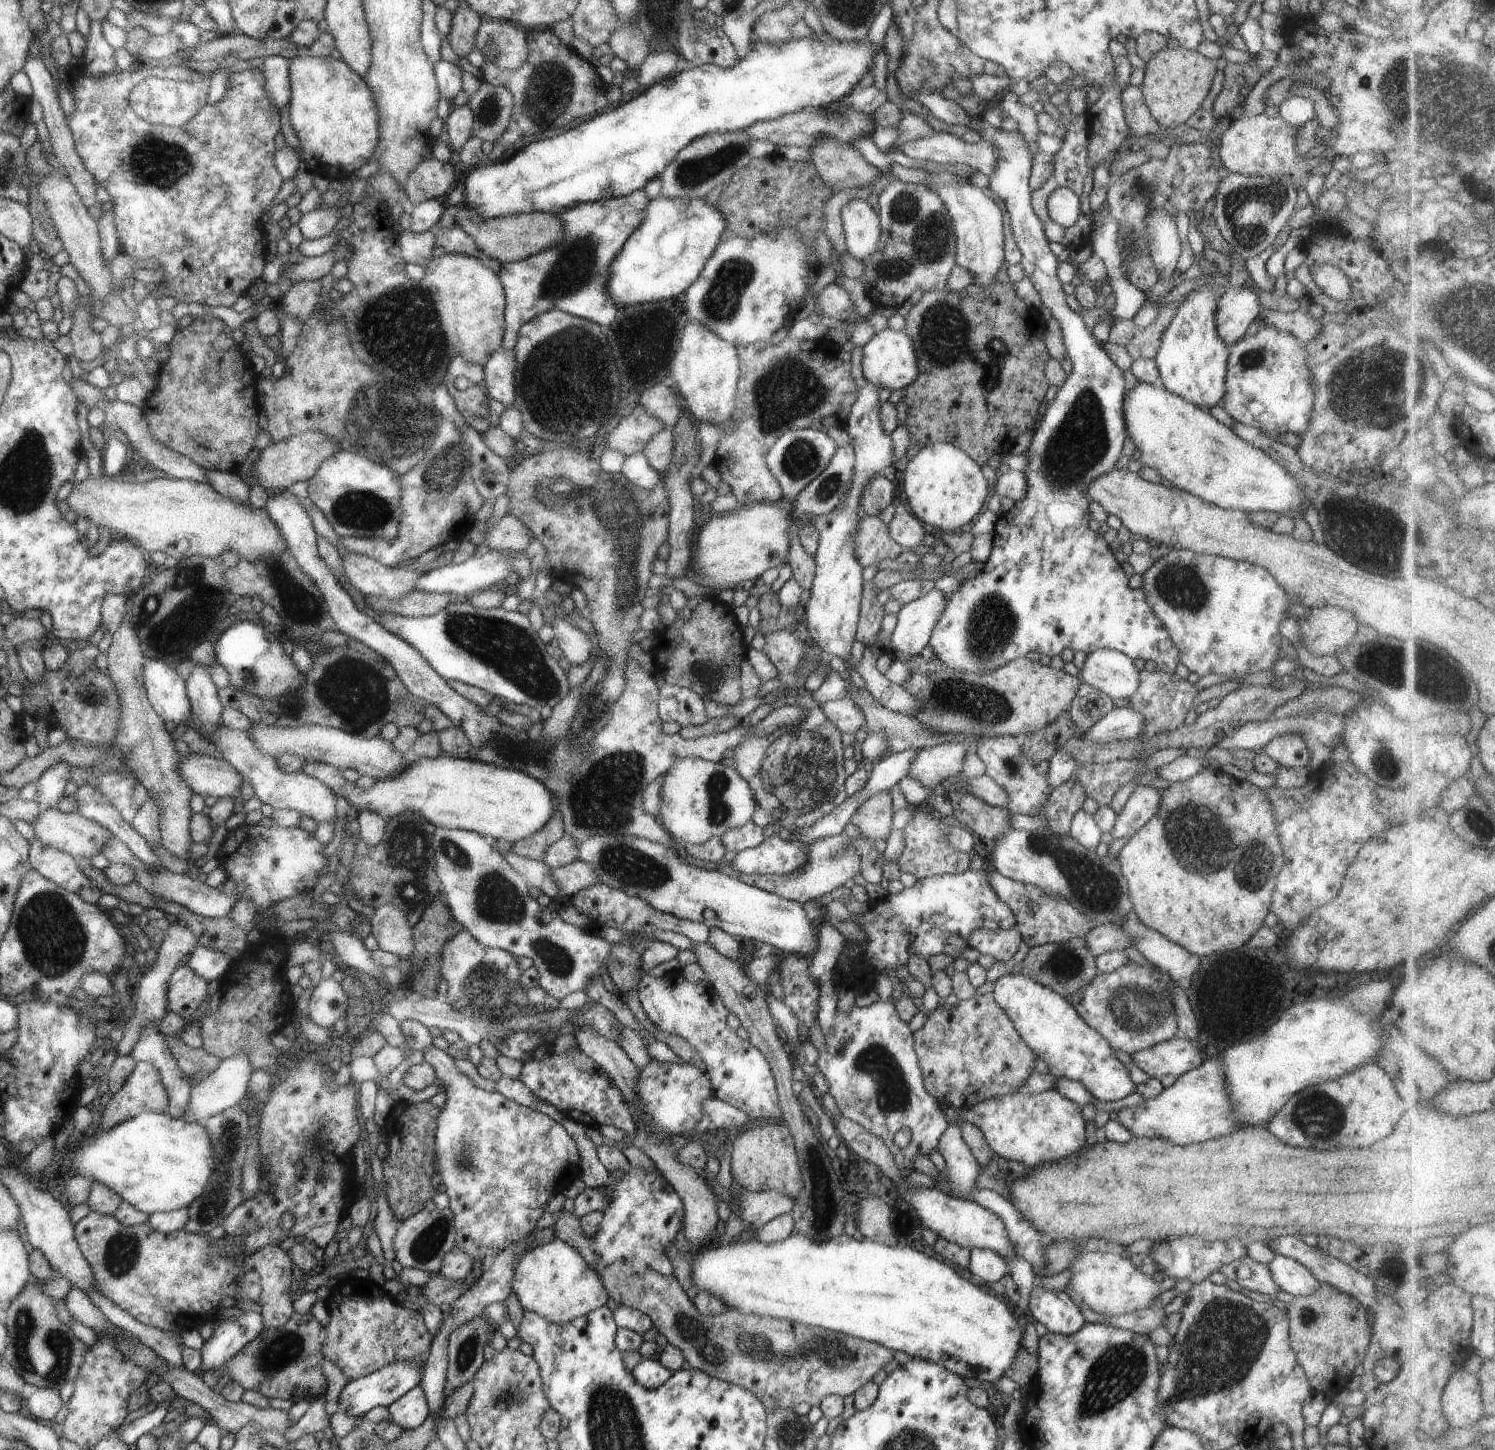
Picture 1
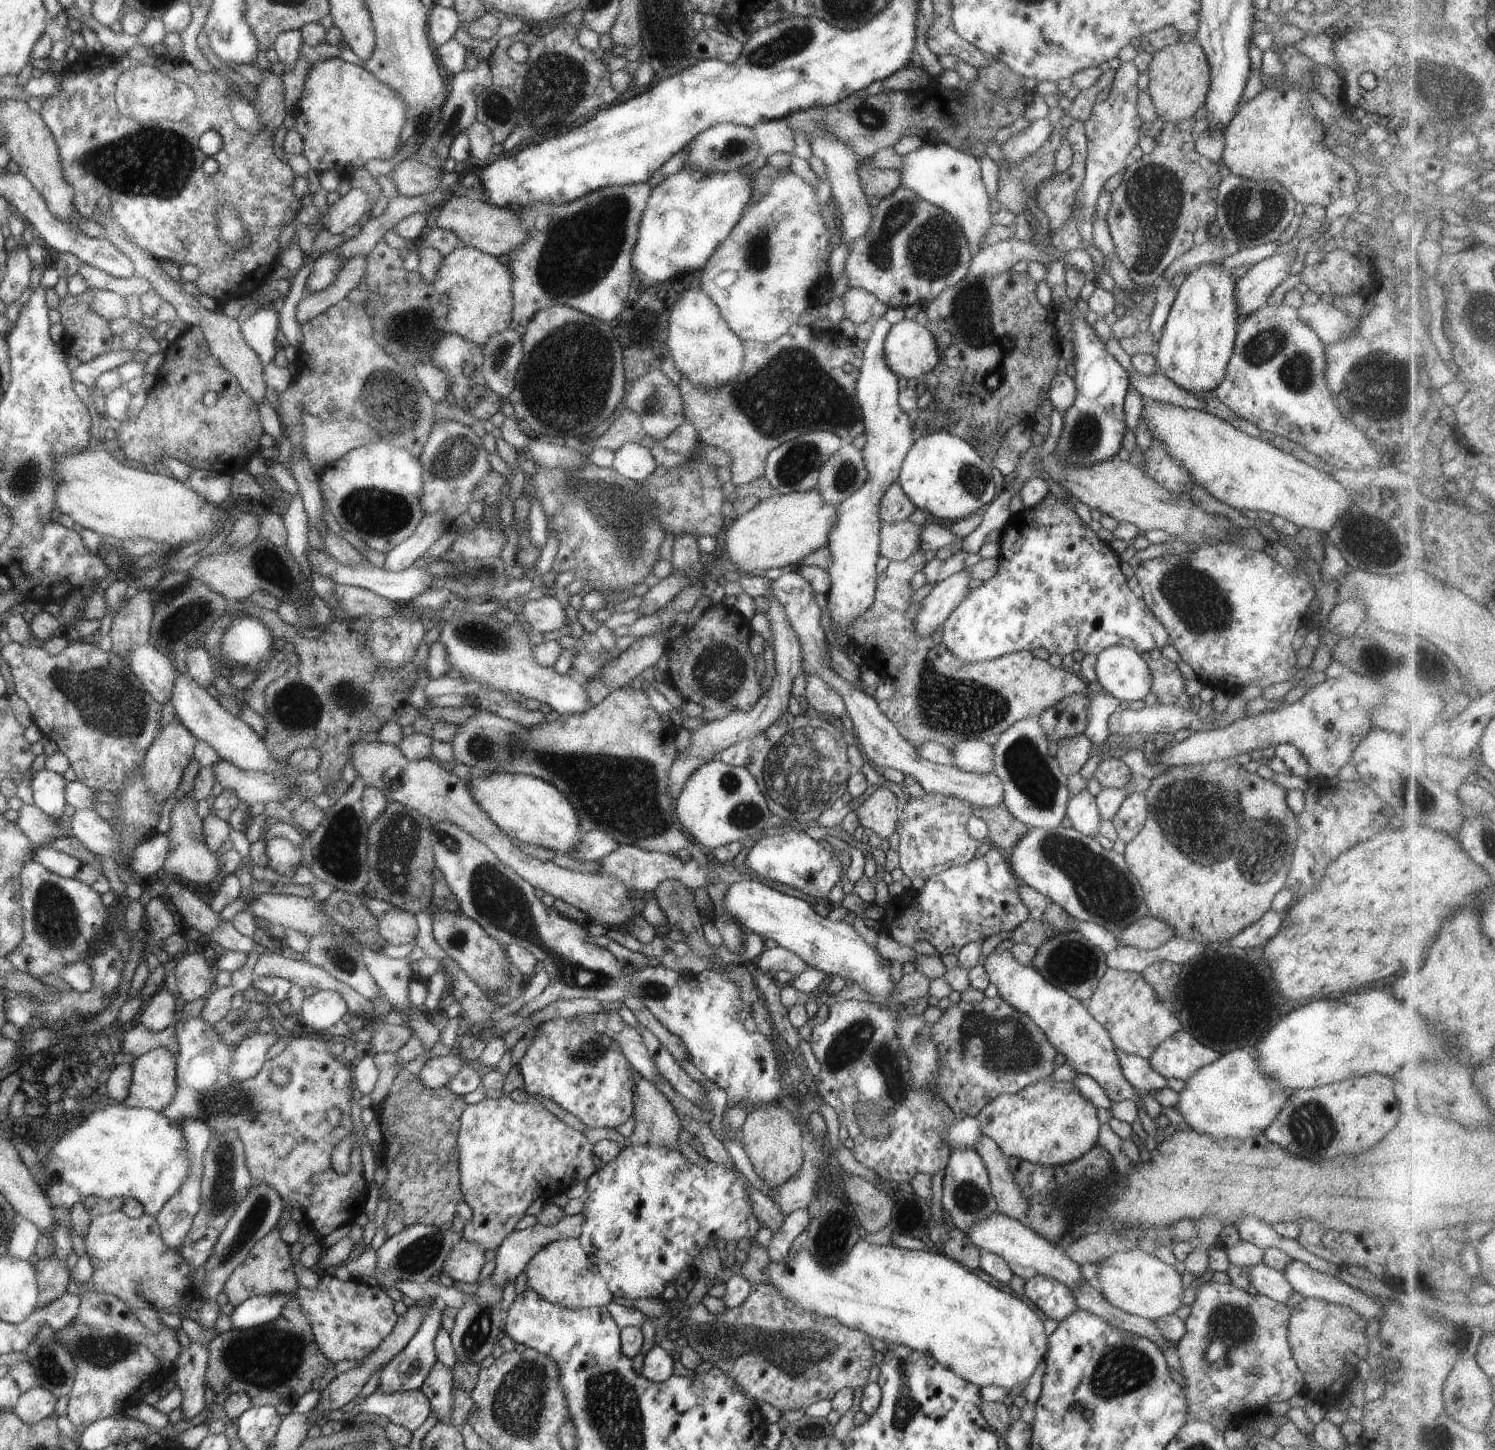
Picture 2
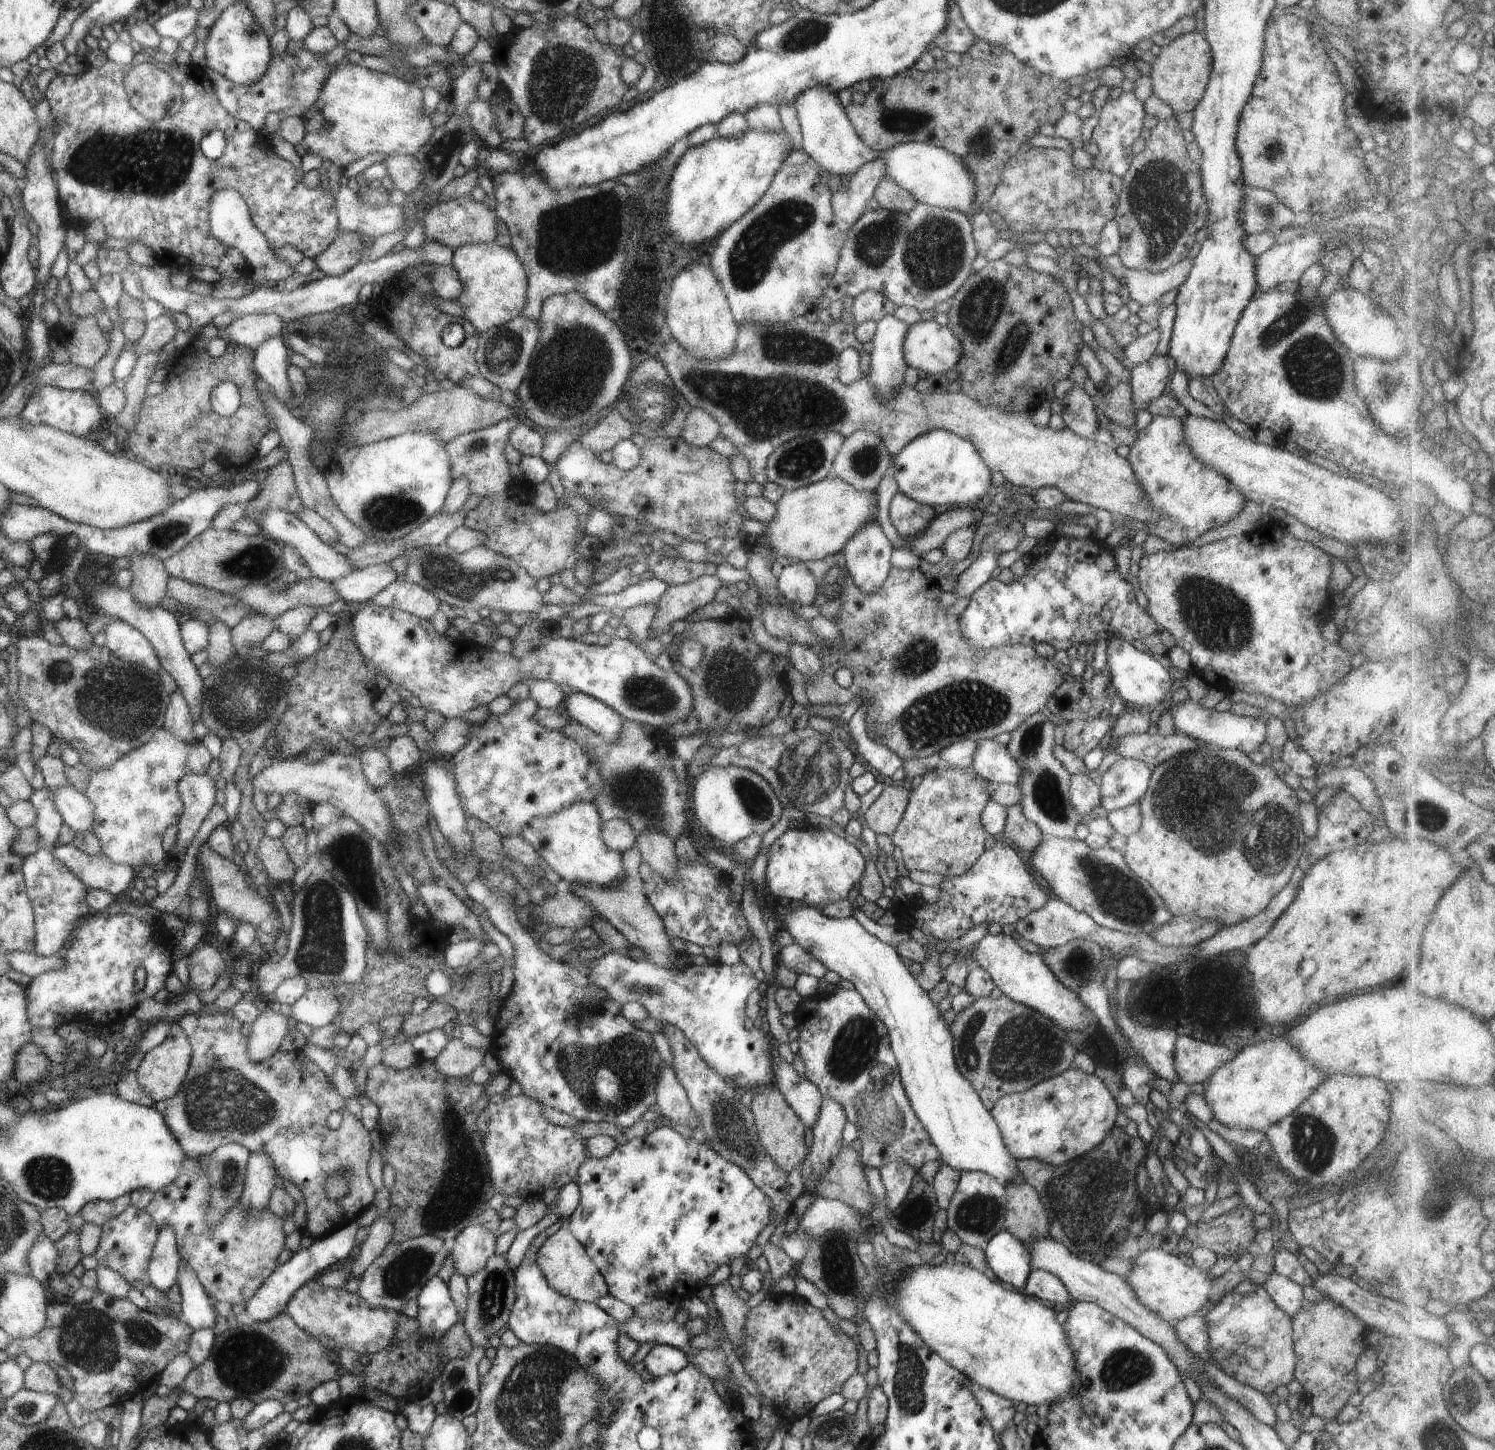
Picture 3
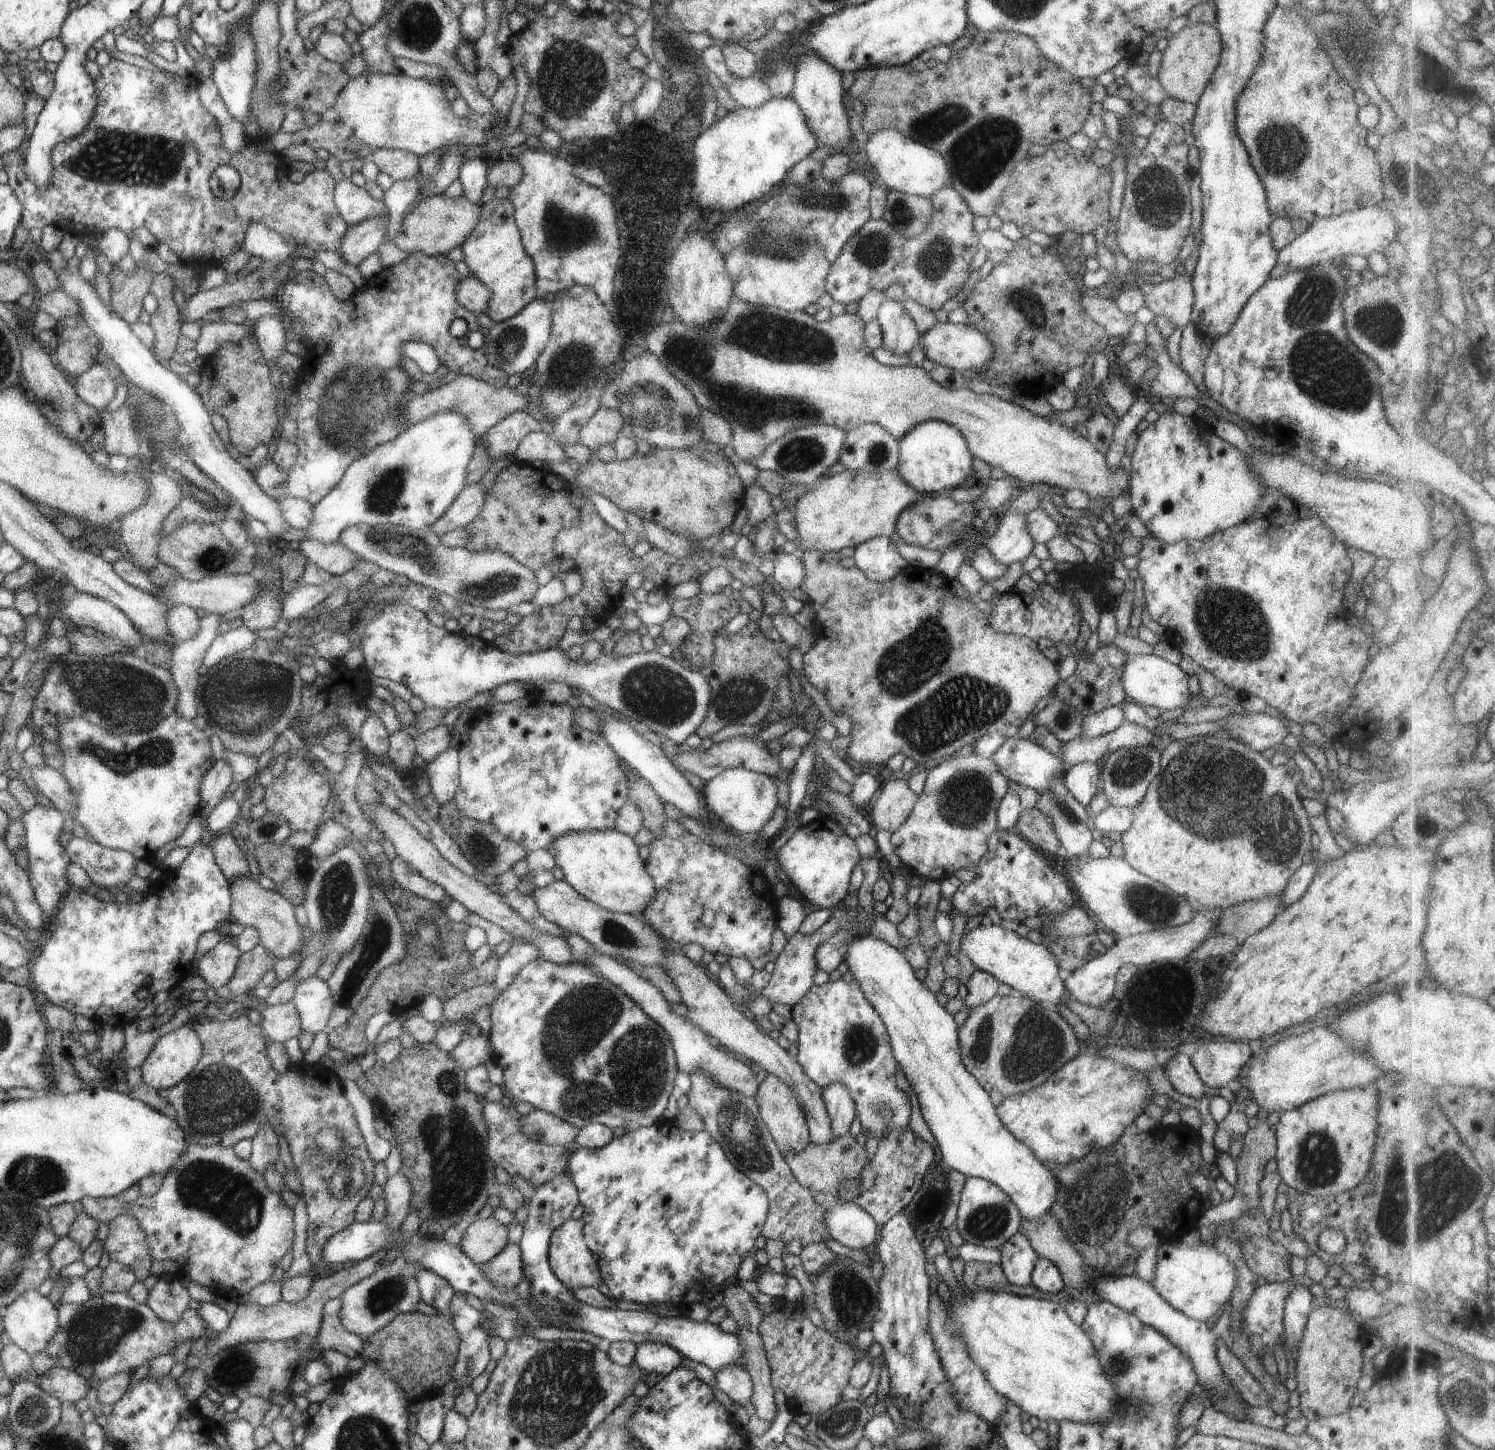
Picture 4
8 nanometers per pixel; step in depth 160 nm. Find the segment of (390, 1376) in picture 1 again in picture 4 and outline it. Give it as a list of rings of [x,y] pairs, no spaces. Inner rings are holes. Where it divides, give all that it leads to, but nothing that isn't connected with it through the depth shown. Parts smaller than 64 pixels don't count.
[[[420,1269],[417,1273],[417,1281],[421,1290],[423,1301],[437,1310],[440,1315],[448,1315],[450,1301],[454,1294],[454,1286],[439,1273]]]

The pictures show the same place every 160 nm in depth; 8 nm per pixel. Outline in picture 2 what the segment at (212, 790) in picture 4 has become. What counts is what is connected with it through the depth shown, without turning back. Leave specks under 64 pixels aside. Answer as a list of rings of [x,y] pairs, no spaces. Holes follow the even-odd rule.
[[[163,833],[138,843],[127,862],[129,870],[141,876],[142,882],[149,884],[150,876],[163,868],[170,845],[167,834]]]

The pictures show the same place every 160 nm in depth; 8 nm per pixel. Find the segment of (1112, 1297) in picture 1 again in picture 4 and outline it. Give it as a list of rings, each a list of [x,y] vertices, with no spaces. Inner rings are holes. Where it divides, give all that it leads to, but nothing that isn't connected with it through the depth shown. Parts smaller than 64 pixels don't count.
[[[1182,1242],[1163,1243],[1157,1248],[1156,1268],[1151,1285],[1172,1308],[1188,1318],[1210,1323],[1222,1313],[1233,1295],[1235,1266],[1222,1252],[1208,1244],[1189,1247]]]

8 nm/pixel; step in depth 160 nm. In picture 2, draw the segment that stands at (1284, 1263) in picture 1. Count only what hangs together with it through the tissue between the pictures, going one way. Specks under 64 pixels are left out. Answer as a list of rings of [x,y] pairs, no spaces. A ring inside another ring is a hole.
[[[1294,1259],[1288,1263],[1283,1273],[1293,1292],[1299,1292],[1305,1298],[1352,1307],[1368,1324],[1372,1318],[1379,1321],[1381,1317],[1381,1307],[1375,1298],[1353,1288],[1338,1277],[1318,1272]]]

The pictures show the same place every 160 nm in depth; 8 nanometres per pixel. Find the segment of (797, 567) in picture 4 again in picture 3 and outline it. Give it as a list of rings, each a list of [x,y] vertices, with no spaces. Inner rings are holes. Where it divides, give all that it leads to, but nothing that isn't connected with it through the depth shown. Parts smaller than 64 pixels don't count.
[[[803,561],[785,563],[777,581],[784,602],[791,607],[794,604],[810,606],[815,601],[817,582]]]

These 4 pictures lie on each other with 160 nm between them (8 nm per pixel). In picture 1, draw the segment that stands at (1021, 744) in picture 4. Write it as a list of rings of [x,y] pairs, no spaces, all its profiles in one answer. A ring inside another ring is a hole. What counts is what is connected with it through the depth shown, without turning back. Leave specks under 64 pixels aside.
[[[946,743],[920,749],[911,760],[908,775],[924,788],[933,789],[950,776],[961,775],[967,751],[962,743]]]

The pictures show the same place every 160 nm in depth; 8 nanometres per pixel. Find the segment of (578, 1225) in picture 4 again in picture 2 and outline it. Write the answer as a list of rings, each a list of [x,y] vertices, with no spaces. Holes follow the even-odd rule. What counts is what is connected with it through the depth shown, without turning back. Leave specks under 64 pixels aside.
[[[562,1239],[551,1242],[528,1261],[526,1268],[527,1286],[552,1304],[569,1309],[607,1306],[614,1296],[608,1290],[598,1267],[590,1260],[579,1239]]]

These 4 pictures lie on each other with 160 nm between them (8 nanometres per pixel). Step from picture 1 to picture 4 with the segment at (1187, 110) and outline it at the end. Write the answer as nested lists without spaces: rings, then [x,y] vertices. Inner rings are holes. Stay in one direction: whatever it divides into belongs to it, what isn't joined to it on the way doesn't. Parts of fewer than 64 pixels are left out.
[[[1194,22],[1172,35],[1164,42],[1166,48],[1162,51],[1162,62],[1157,79],[1164,89],[1165,96],[1197,105],[1212,74],[1220,64],[1222,56],[1222,38],[1214,24]]]

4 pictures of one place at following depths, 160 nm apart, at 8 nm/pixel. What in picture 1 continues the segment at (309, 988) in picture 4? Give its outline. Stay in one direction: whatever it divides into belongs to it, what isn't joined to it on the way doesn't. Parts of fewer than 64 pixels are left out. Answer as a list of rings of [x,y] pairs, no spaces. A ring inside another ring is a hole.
[[[333,977],[322,979],[314,987],[310,1001],[308,1016],[318,1026],[330,1028],[338,1020],[346,1016],[349,1010],[348,994],[344,991],[341,983]]]

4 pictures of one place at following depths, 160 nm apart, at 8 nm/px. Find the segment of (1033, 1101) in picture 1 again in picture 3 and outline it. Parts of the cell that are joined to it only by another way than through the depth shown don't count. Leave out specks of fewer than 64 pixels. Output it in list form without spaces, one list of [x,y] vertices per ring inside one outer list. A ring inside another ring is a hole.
[[[1070,1068],[1028,1090],[1002,1096],[989,1111],[1000,1128],[1005,1147],[1015,1159],[1034,1159],[1060,1166],[1068,1160],[1074,1160],[1076,1156],[1084,1156],[1106,1138],[1114,1127],[1119,1113],[1117,1106],[1114,1096],[1095,1074],[1086,1074],[1081,1070]]]

